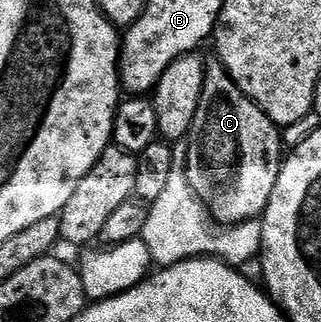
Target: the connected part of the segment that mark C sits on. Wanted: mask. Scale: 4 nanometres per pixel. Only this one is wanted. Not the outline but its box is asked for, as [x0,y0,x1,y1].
[186,58,282,226]

